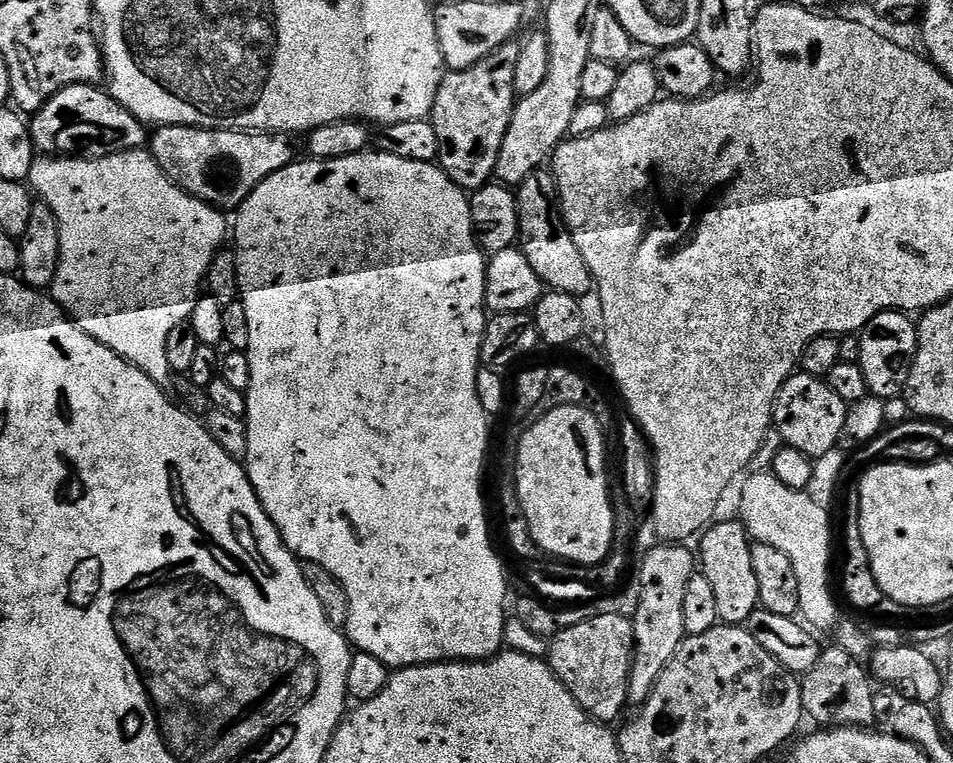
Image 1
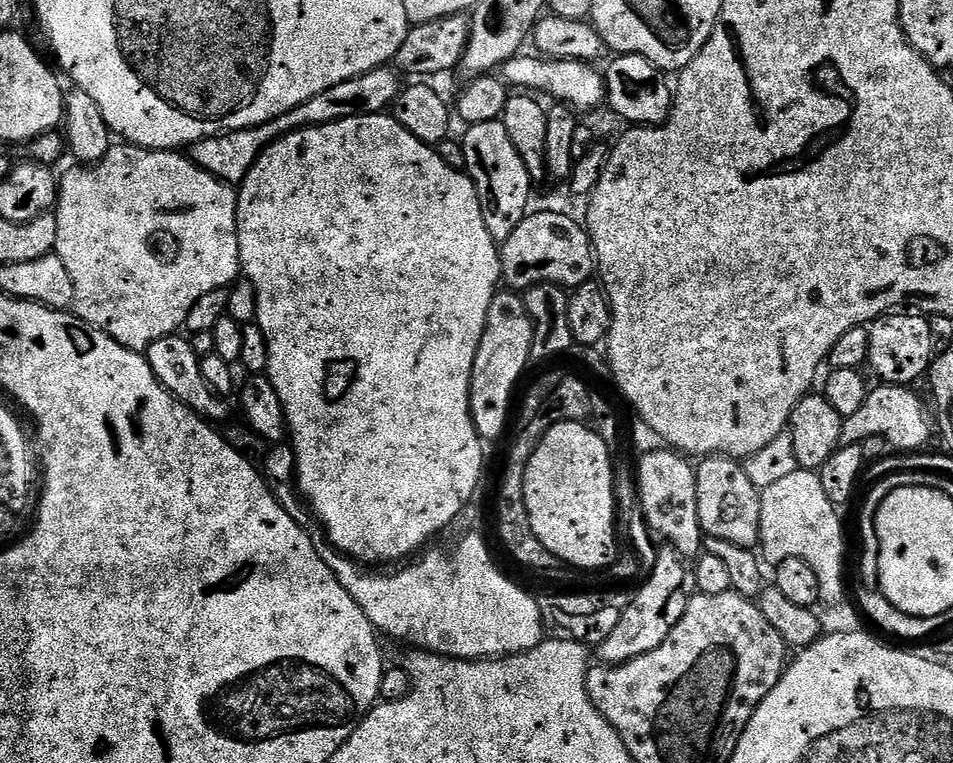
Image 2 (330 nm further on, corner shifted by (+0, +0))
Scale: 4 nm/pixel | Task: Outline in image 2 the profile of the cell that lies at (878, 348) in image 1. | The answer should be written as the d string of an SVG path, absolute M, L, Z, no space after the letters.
M888 314L875 321L868 328L870 334L870 354L868 355L867 367L876 371L877 381L888 386L912 386L920 375L927 373L932 367L934 351L932 352L932 324L933 321L927 315L915 314L916 316L896 316L900 314Z

